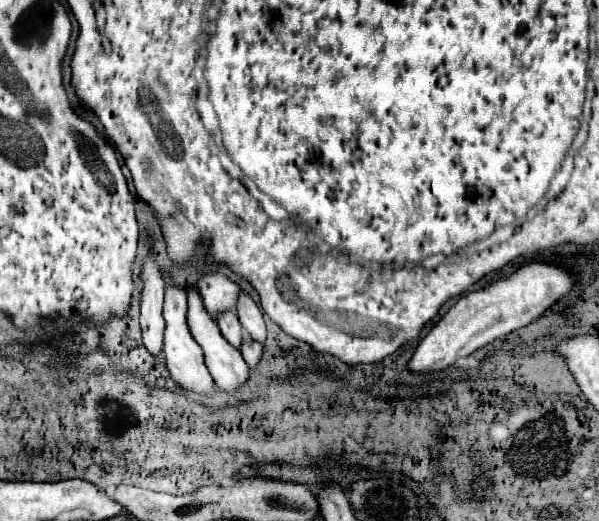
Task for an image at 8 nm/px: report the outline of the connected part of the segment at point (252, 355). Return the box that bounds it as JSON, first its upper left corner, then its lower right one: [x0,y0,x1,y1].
[239,338,263,368]

